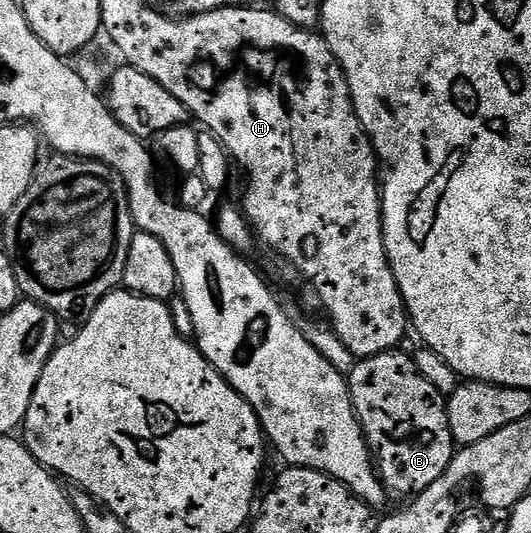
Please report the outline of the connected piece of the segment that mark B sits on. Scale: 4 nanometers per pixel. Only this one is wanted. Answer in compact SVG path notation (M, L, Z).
M403 350L382 352L356 365L349 372L351 401L379 479L392 493L410 497L423 492L445 474L457 451L449 430L446 399L433 382L419 373L414 359Z

